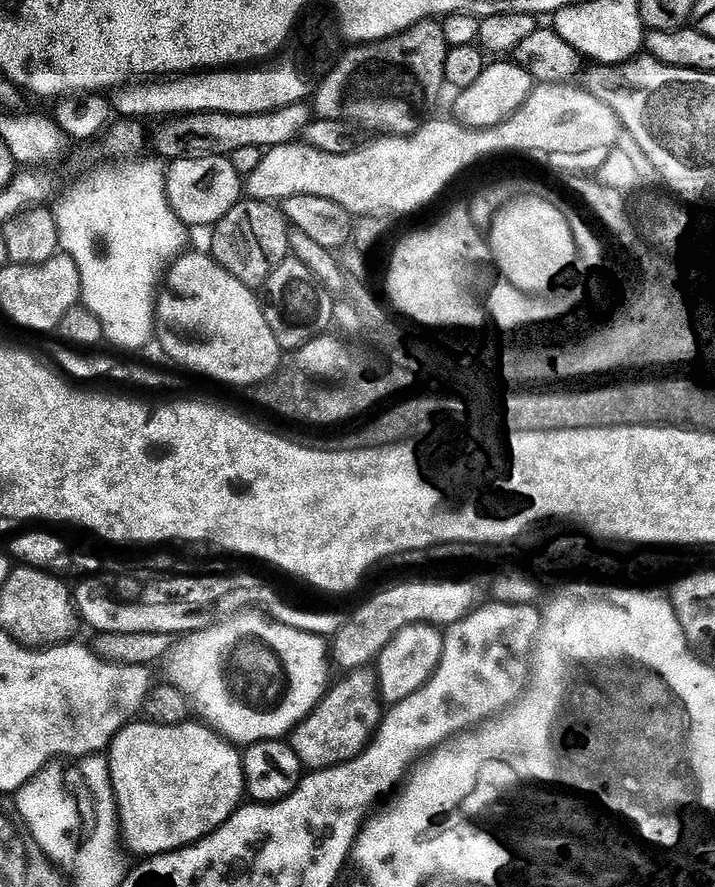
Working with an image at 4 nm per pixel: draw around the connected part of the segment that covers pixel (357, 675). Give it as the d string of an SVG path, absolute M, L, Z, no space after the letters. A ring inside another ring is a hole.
M371 671L349 672L331 685L319 706L290 733L294 754L298 754L305 769L333 768L364 751L376 734L382 719L382 701L378 681Z

